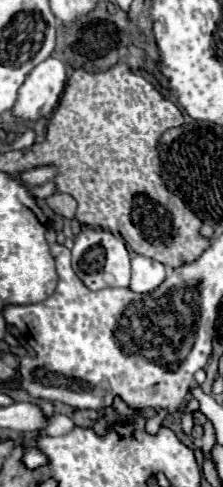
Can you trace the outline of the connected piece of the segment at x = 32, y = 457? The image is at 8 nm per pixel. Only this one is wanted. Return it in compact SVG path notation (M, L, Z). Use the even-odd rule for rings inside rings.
M24 442L24 446L28 448L28 452L24 454L24 464L28 466L28 468L38 468L38 466L42 466L42 464L46 464L48 462L48 458L42 454L42 452L38 452L38 448L34 448L30 442Z

